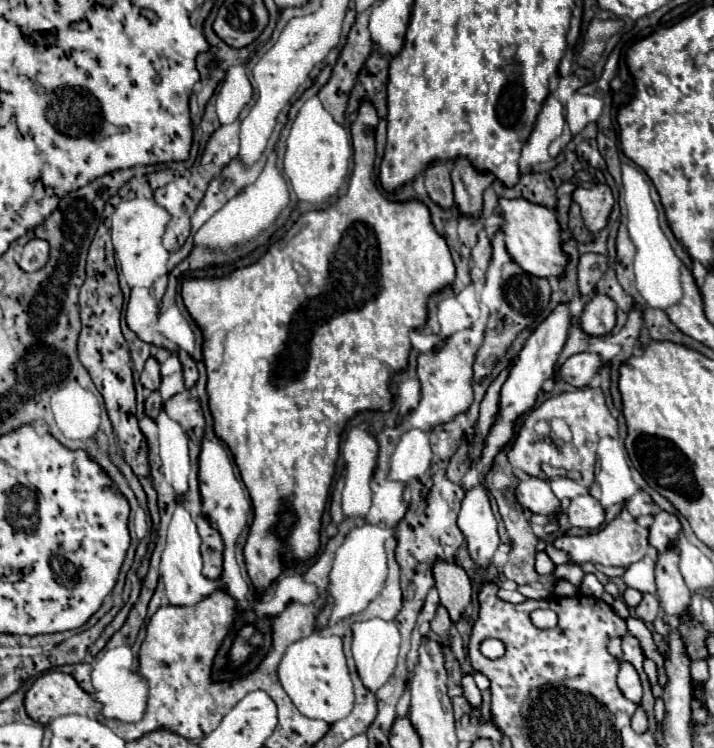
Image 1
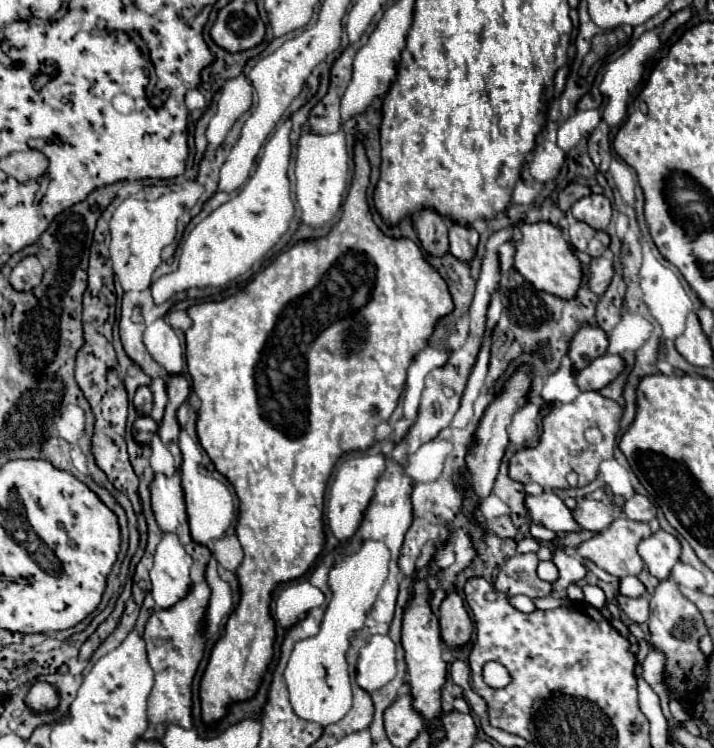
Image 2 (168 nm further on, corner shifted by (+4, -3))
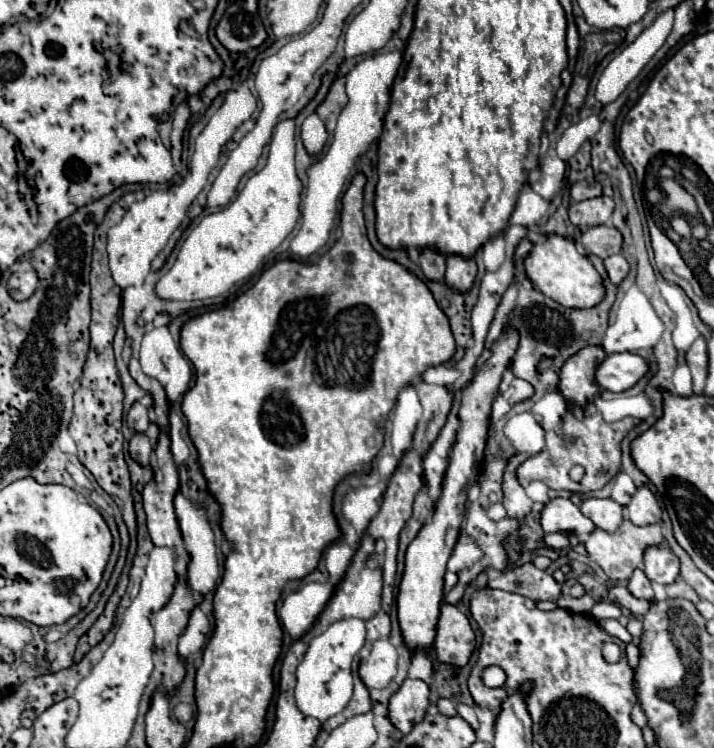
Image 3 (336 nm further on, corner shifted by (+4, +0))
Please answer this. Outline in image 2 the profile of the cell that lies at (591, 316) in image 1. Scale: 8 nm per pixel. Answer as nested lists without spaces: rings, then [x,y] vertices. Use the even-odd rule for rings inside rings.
[[[584,324],[570,340],[570,358],[574,370],[584,368],[584,364],[590,364],[596,356],[604,356],[606,348],[608,348],[606,332],[596,324]]]

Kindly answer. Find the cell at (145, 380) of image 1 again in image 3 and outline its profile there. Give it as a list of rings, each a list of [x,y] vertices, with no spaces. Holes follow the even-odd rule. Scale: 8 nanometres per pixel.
[[[140,403],[132,405],[132,409],[130,409],[128,415],[126,415],[126,423],[128,423],[128,427],[130,427],[132,431],[136,431],[136,433],[146,433],[146,429],[148,429],[148,425],[150,425],[150,421],[148,421],[148,411],[146,411]]]

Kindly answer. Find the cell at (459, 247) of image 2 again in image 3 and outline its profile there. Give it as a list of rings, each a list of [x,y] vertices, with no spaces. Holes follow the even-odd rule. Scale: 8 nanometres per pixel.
[[[456,255],[446,257],[446,277],[444,283],[456,293],[468,293],[476,279],[474,259],[462,259]]]

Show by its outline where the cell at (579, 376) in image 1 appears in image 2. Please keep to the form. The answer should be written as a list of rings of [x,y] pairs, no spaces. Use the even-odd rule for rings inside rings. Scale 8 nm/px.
[[[604,354],[604,356],[592,360],[586,368],[576,372],[576,386],[582,392],[584,390],[600,390],[608,382],[612,382],[622,368],[624,368],[624,362],[620,356]]]

